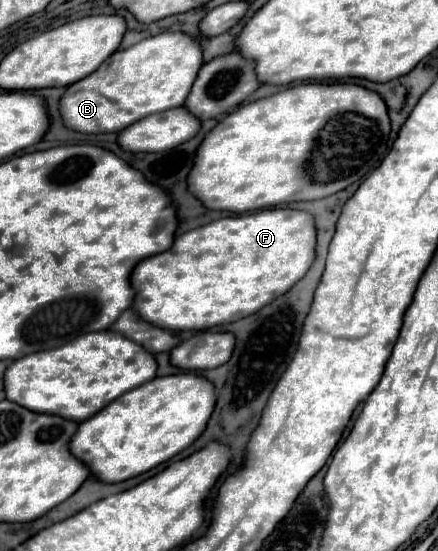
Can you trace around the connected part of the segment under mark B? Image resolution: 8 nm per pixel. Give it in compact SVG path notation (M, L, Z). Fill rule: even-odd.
M184 33L148 37L128 49L112 53L94 73L66 87L60 117L66 129L78 133L116 133L142 117L180 107L202 67L202 49Z

